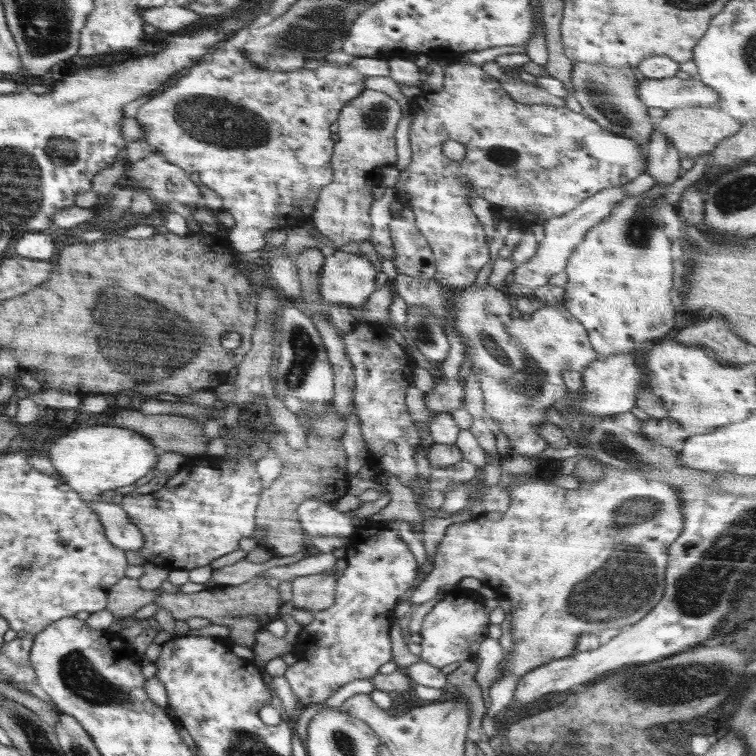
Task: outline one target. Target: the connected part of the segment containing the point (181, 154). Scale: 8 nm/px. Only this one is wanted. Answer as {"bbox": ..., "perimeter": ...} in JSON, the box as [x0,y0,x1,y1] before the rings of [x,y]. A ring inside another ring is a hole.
{"bbox":[136,46,367,253],"perimeter":[[[221,46],[215,48],[212,60],[208,63],[197,62],[191,65],[183,72],[182,78],[173,86],[166,88],[164,91],[142,101],[140,108],[136,112],[136,120],[145,128],[144,138],[150,146],[156,148],[156,152],[161,152],[168,162],[178,165],[182,170],[188,173],[188,176],[193,172],[198,173],[198,180],[209,186],[216,192],[223,202],[222,210],[228,212],[235,220],[235,225],[227,233],[231,242],[231,246],[240,253],[252,252],[252,250],[265,249],[264,235],[269,230],[287,229],[295,226],[302,226],[312,222],[313,210],[318,202],[318,196],[323,186],[332,182],[333,168],[330,166],[333,146],[332,132],[330,126],[334,124],[340,114],[340,110],[346,106],[346,102],[350,102],[352,98],[360,96],[364,90],[364,80],[367,76],[356,70],[352,65],[334,65],[326,59],[319,61],[319,66],[316,69],[299,69],[289,71],[271,71],[264,67],[256,66],[250,59],[246,57],[243,49],[231,46]]]}

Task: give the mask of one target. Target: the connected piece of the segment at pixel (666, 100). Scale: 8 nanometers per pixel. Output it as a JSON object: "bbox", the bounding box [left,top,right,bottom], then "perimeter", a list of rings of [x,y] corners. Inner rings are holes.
{"bbox":[638,78,720,111],"perimeter":[[[646,78],[638,82],[638,96],[646,106],[665,111],[684,107],[718,106],[720,96],[699,78]]]}

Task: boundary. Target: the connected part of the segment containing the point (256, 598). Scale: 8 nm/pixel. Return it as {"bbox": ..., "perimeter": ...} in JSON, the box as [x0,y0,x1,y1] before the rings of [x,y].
{"bbox":[154,577,282,650],"perimeter":[[[254,577],[239,585],[216,586],[215,588],[204,589],[192,594],[178,591],[174,594],[162,591],[156,596],[154,603],[158,607],[168,610],[175,620],[188,620],[194,616],[208,618],[214,624],[228,626],[230,634],[227,637],[229,644],[239,644],[254,650],[254,639],[256,633],[266,629],[266,624],[272,619],[279,618],[279,609],[282,606],[280,594],[277,589],[268,585],[266,578]]]}

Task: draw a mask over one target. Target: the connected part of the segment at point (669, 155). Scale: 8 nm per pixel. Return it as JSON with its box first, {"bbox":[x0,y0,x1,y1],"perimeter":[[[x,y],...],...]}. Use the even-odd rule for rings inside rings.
{"bbox":[644,132,683,188],"perimeter":[[[654,132],[648,146],[644,148],[646,156],[646,173],[656,180],[655,188],[664,188],[676,182],[683,173],[680,166],[678,150],[664,138],[661,133]]]}

